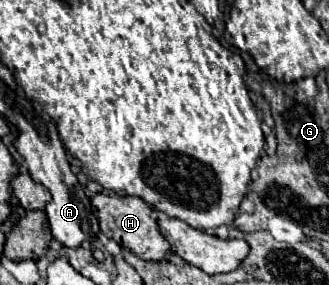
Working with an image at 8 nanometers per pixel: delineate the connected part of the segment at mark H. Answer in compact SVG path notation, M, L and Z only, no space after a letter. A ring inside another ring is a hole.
M98 193L92 197L92 211L100 221L100 231L114 239L120 247L130 249L134 255L138 255L144 261L166 261L172 253L168 241L162 237L158 221L152 217L152 207L140 199L140 197L114 197Z

